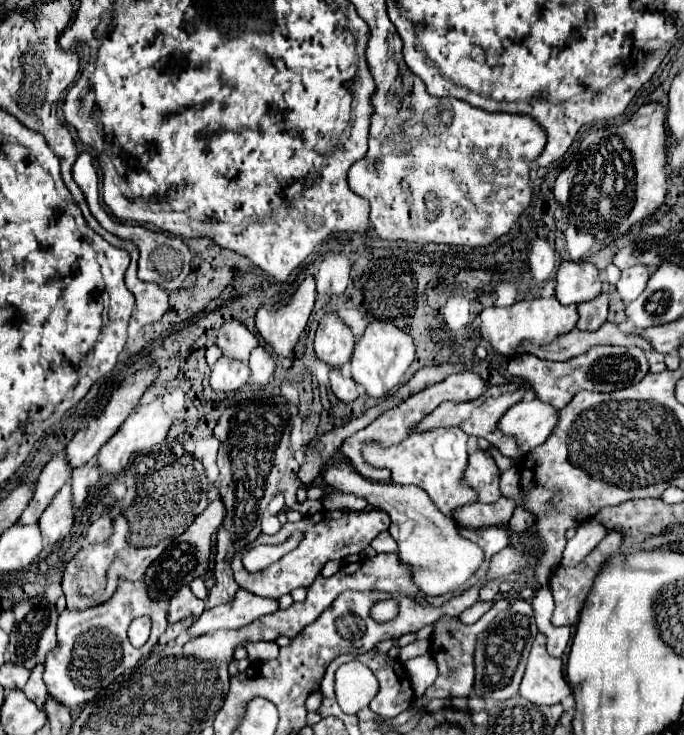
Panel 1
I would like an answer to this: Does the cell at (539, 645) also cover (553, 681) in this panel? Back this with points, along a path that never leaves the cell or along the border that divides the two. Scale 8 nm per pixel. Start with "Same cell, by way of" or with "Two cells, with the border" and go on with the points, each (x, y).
Same cell, by way of (540, 664)

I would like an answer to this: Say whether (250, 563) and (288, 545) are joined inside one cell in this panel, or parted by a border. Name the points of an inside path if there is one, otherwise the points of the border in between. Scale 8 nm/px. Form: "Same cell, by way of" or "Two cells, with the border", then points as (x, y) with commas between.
Same cell, by way of (269, 551)

